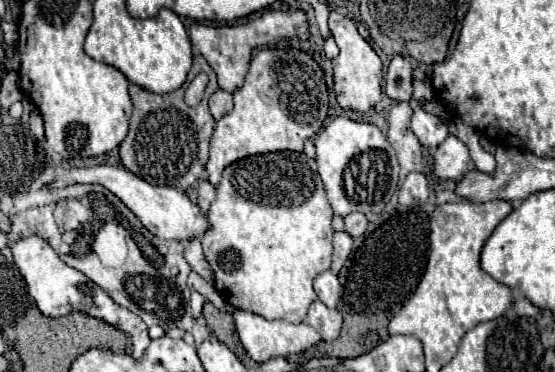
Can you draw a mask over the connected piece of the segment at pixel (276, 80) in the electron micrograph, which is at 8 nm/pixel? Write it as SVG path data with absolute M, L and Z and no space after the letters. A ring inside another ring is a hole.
M293 47L261 49L251 59L243 87L233 93L233 103L235 103L233 111L217 121L215 133L211 137L207 173L208 181L214 186L220 183L225 167L235 163L237 159L243 159L249 155L259 155L259 153L269 153L269 151L303 151L303 143L321 129L321 125L327 117L329 95L327 95L325 75L323 75L321 67L307 53L293 49Z

